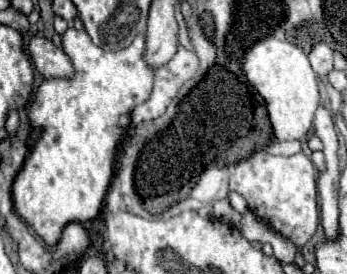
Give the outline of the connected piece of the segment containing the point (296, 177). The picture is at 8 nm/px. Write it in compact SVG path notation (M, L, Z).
M265 150L251 154L247 160L241 160L235 166L233 176L229 178L229 190L239 192L247 200L247 206L253 214L257 214L263 222L273 226L299 248L305 246L305 242L317 230L317 170L303 152L295 156L273 156Z

